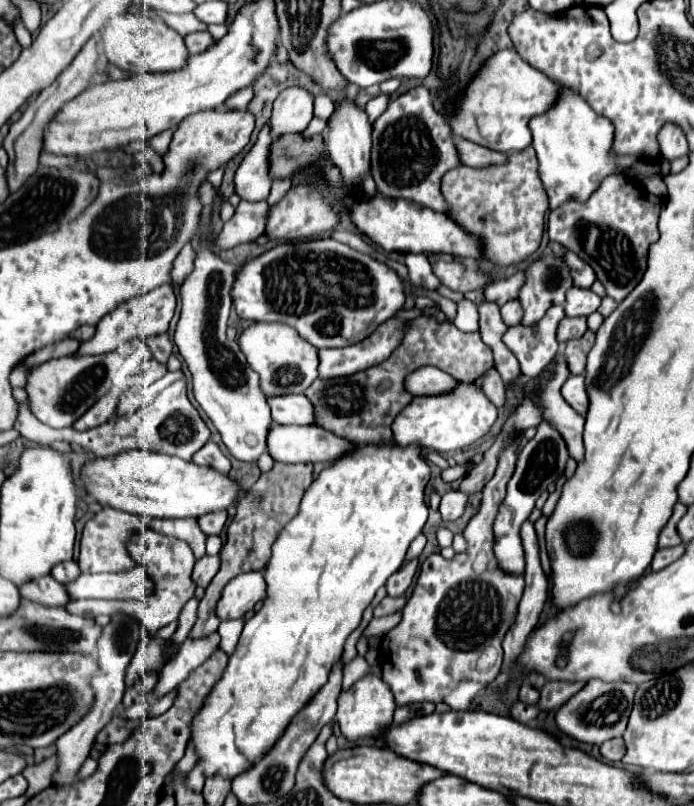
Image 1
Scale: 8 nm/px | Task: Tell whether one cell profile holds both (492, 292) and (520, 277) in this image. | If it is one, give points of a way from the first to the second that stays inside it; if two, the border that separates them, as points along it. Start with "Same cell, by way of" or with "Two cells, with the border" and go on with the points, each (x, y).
Same cell, by way of (506, 286)

